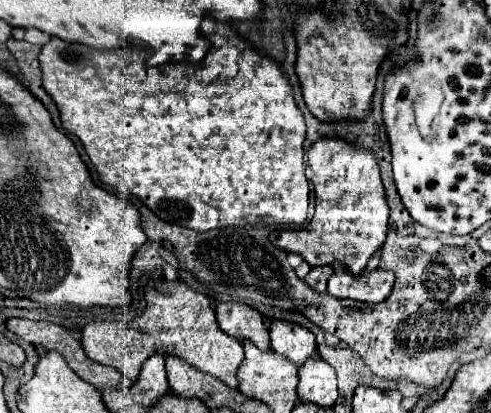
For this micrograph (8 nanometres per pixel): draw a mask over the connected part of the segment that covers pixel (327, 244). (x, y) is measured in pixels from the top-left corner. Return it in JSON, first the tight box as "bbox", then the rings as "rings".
{"bbox":[271,137,389,275],"rings":[[[321,137],[307,149],[307,165],[313,171],[315,191],[315,215],[297,233],[271,233],[271,243],[283,251],[303,255],[303,259],[315,265],[345,265],[353,275],[363,273],[369,257],[383,245],[387,235],[389,205],[385,201],[383,183],[373,151],[363,145],[349,143],[341,137]]]}

